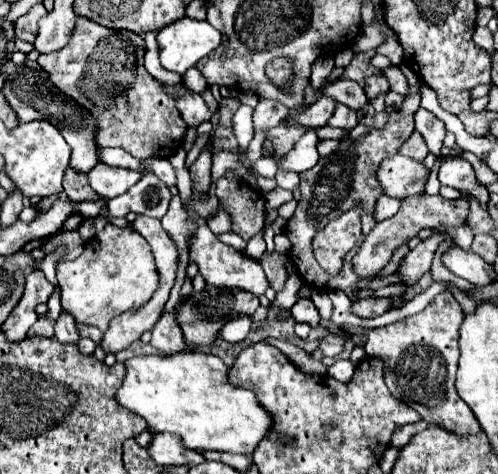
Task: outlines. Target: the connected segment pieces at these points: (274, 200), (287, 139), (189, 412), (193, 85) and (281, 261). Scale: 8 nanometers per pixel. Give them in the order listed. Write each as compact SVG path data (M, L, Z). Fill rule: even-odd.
M275 188L275 190L265 194L265 202L269 208L279 208L281 204L285 204L289 200L293 200L293 194L289 190L283 190L283 188Z
M281 122L277 128L269 130L265 146L275 150L273 156L283 156L283 152L287 152L287 148L291 148L291 144L295 144L303 134L305 134L305 128L299 128L299 126L287 128L285 122Z
M191 350L191 352L179 352L175 356L139 356L127 360L125 366L127 366L127 376L117 392L119 404L129 408L137 416L145 418L149 428L157 432L179 434L187 448L221 450L221 452L251 456L253 450L259 446L259 440L263 440L275 426L275 420L271 418L271 414L267 414L267 410L259 404L257 396L251 390L235 386L227 380L229 368L215 354Z
M197 68L187 70L187 74L183 76L183 84L185 84L189 90L193 90L193 92L205 92L205 90L209 88L207 80L203 78L201 72L197 72Z
M265 252L257 262L261 264L261 268L265 270L267 278L273 284L273 290L279 292L285 286L285 263L288 261L288 256L279 254L279 252Z

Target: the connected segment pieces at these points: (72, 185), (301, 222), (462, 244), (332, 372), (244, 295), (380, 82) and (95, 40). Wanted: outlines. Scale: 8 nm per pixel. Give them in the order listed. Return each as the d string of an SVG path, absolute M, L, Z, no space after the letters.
M67 168L67 176L63 178L63 188L71 200L99 200L101 196L89 188L87 178L75 174L73 168Z
M393 112L393 114L389 114L389 120L387 120L387 124L383 128L369 132L367 136L363 136L363 140L351 138L349 132L351 130L345 130L345 136L341 138L339 148L335 150L335 154L319 158L319 164L315 164L315 168L299 174L301 176L301 200L299 200L299 204L295 208L295 214L287 220L285 234L291 240L289 260L295 266L297 274L307 284L323 286L323 288L317 288L317 290L325 290L325 292L343 290L351 300L357 300L355 284L361 278L351 272L351 258L361 247L362 241L357 241L355 247L346 254L341 272L337 276L333 276L333 274L325 272L317 264L317 260L313 256L313 250L311 250L311 238L329 220L341 216L343 212L351 210L357 204L361 204L363 240L371 232L371 228L377 224L375 218L373 218L375 202L383 194L379 190L377 180L375 180L375 170L379 168L381 160L385 160L387 156L395 156L399 152L399 146L413 134L413 116L411 114L403 116L399 112Z
M459 226L459 228L453 230L453 244L455 244L457 248L469 250L471 242L473 242L473 232L471 232L469 226Z
M337 360L331 368L329 368L329 376L339 380L339 382L349 382L353 378L355 372L355 364L351 360Z
M205 288L203 292L193 292L187 300L183 300L175 310L175 318L179 322L187 346L205 348L217 340L221 328L229 320L237 316L253 316L257 306L259 306L259 298L251 292L243 292L239 288Z
M383 74L369 76L369 78L365 80L365 94L367 94L367 98L369 98L369 100L377 98L381 92L385 92L385 86L387 86L387 84L389 84L389 82L387 82L387 78L385 78Z
M77 18L71 42L59 52L39 56L37 62L65 96L79 102L95 118L97 146L119 146L139 160L149 156L169 158L181 148L187 124L175 108L175 100L165 94L163 84L145 70L143 50L141 34L103 28Z

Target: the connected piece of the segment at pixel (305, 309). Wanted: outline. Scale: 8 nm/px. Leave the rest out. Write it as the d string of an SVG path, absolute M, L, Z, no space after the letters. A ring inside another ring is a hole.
M297 300L297 304L291 308L291 316L295 318L295 322L307 322L313 328L319 326L319 312L315 308L315 304L311 300Z

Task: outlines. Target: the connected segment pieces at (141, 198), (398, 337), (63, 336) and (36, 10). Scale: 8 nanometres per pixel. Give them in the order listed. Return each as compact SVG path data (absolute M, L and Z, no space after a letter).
M145 174L125 194L109 200L109 212L113 216L125 216L127 212L135 212L151 218L163 218L171 198L173 196L163 180L153 174Z
M441 292L419 314L397 320L383 328L365 330L369 338L365 352L377 354L377 358L383 360L385 384L391 394L409 404L427 424L447 428L449 432L459 432L461 436L481 430L475 414L455 390L455 372L459 360L457 340L463 316L465 314L453 294Z
M61 312L59 320L55 322L55 338L61 344L77 344L79 332L77 332L77 322L75 322L73 316Z
M39 2L35 4L25 16L21 16L17 22L15 22L15 34L21 38L21 40L27 40L27 42L33 42L35 40L35 32L37 32L37 22L39 18L45 14L45 6Z

